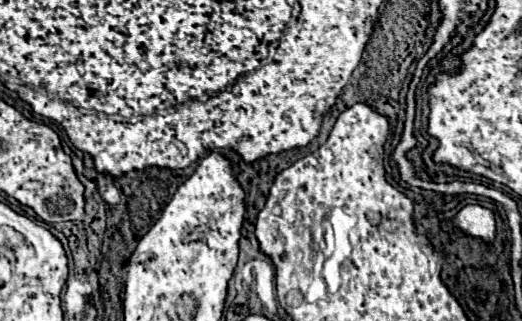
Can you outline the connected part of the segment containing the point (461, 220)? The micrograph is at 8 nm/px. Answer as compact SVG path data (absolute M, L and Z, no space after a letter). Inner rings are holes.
M466 205L455 215L456 227L468 237L480 239L486 247L492 245L496 237L494 211L482 205Z

